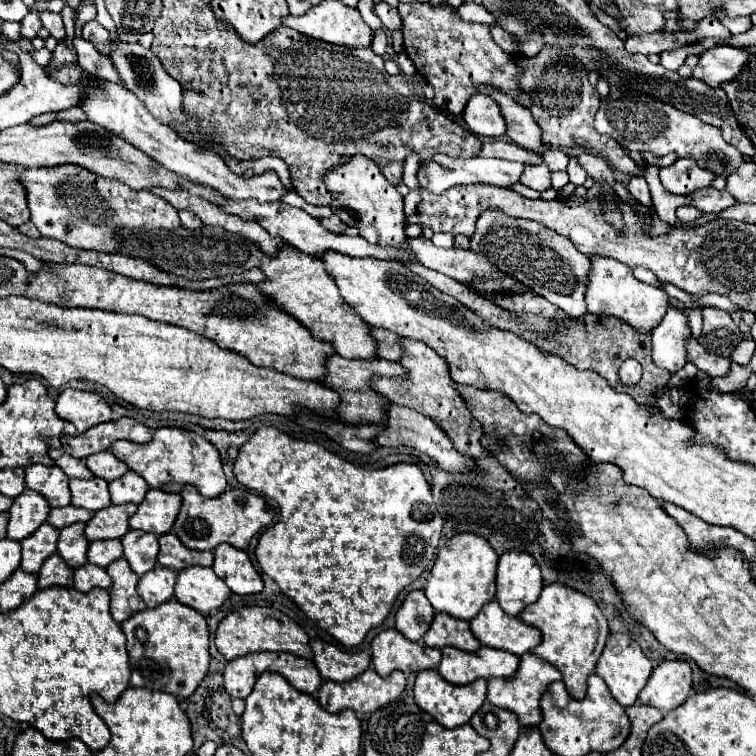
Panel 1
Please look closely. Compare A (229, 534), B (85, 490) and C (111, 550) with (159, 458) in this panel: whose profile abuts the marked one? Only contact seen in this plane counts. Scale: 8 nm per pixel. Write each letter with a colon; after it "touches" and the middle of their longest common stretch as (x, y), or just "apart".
A: touches (201, 493)
B: apart
C: apart

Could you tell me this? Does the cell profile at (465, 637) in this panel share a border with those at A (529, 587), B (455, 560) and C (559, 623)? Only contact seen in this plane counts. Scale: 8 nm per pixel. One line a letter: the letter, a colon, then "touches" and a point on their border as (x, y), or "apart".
A: apart
B: touches (452, 615)
C: apart

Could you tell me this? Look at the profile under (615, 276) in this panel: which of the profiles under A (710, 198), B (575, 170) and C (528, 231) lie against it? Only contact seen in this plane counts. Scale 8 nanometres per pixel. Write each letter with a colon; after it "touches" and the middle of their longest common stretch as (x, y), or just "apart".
A: apart
B: apart
C: touches (586, 286)

